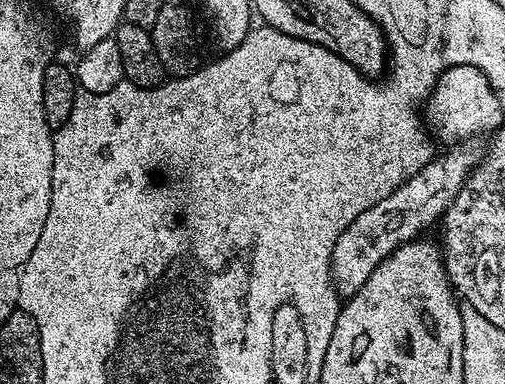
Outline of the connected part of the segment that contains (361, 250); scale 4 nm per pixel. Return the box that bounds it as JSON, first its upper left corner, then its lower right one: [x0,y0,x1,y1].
[332,146,478,298]

